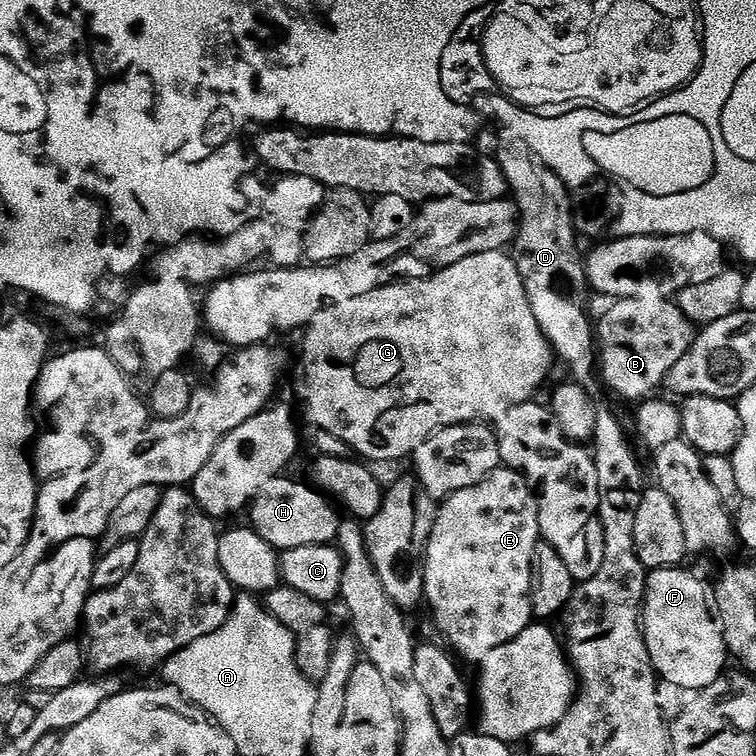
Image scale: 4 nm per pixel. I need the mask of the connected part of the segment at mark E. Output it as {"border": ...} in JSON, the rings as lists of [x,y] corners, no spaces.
{"border":[[[501,466],[494,469],[482,482],[478,482],[466,490],[458,490],[439,505],[436,521],[428,539],[428,548],[424,552],[424,600],[432,607],[432,616],[436,619],[437,626],[444,631],[445,638],[449,640],[447,643],[451,645],[454,652],[454,647],[456,647],[455,655],[457,657],[465,656],[468,660],[479,662],[486,654],[490,654],[490,650],[498,650],[498,646],[506,646],[506,642],[518,638],[518,634],[522,634],[522,630],[526,630],[534,622],[532,615],[532,559],[542,537],[538,522],[538,506],[536,505],[537,493],[534,491],[533,485],[532,488],[528,485],[526,476],[523,471]]]}

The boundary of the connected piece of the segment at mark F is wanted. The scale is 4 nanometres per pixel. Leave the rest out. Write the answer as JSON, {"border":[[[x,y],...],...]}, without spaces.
{"border":[[[687,567],[679,568],[657,568],[649,571],[646,576],[646,587],[644,589],[644,606],[642,609],[642,631],[644,633],[644,641],[648,647],[648,653],[652,659],[652,664],[656,668],[657,677],[666,682],[674,682],[674,686],[686,686],[690,690],[698,690],[710,686],[710,682],[714,682],[719,676],[723,676],[726,671],[726,665],[729,663],[730,657],[728,647],[724,641],[724,631],[720,628],[720,621],[714,611],[713,601],[710,599],[710,592],[704,589],[704,584],[692,572],[687,572]]]}

